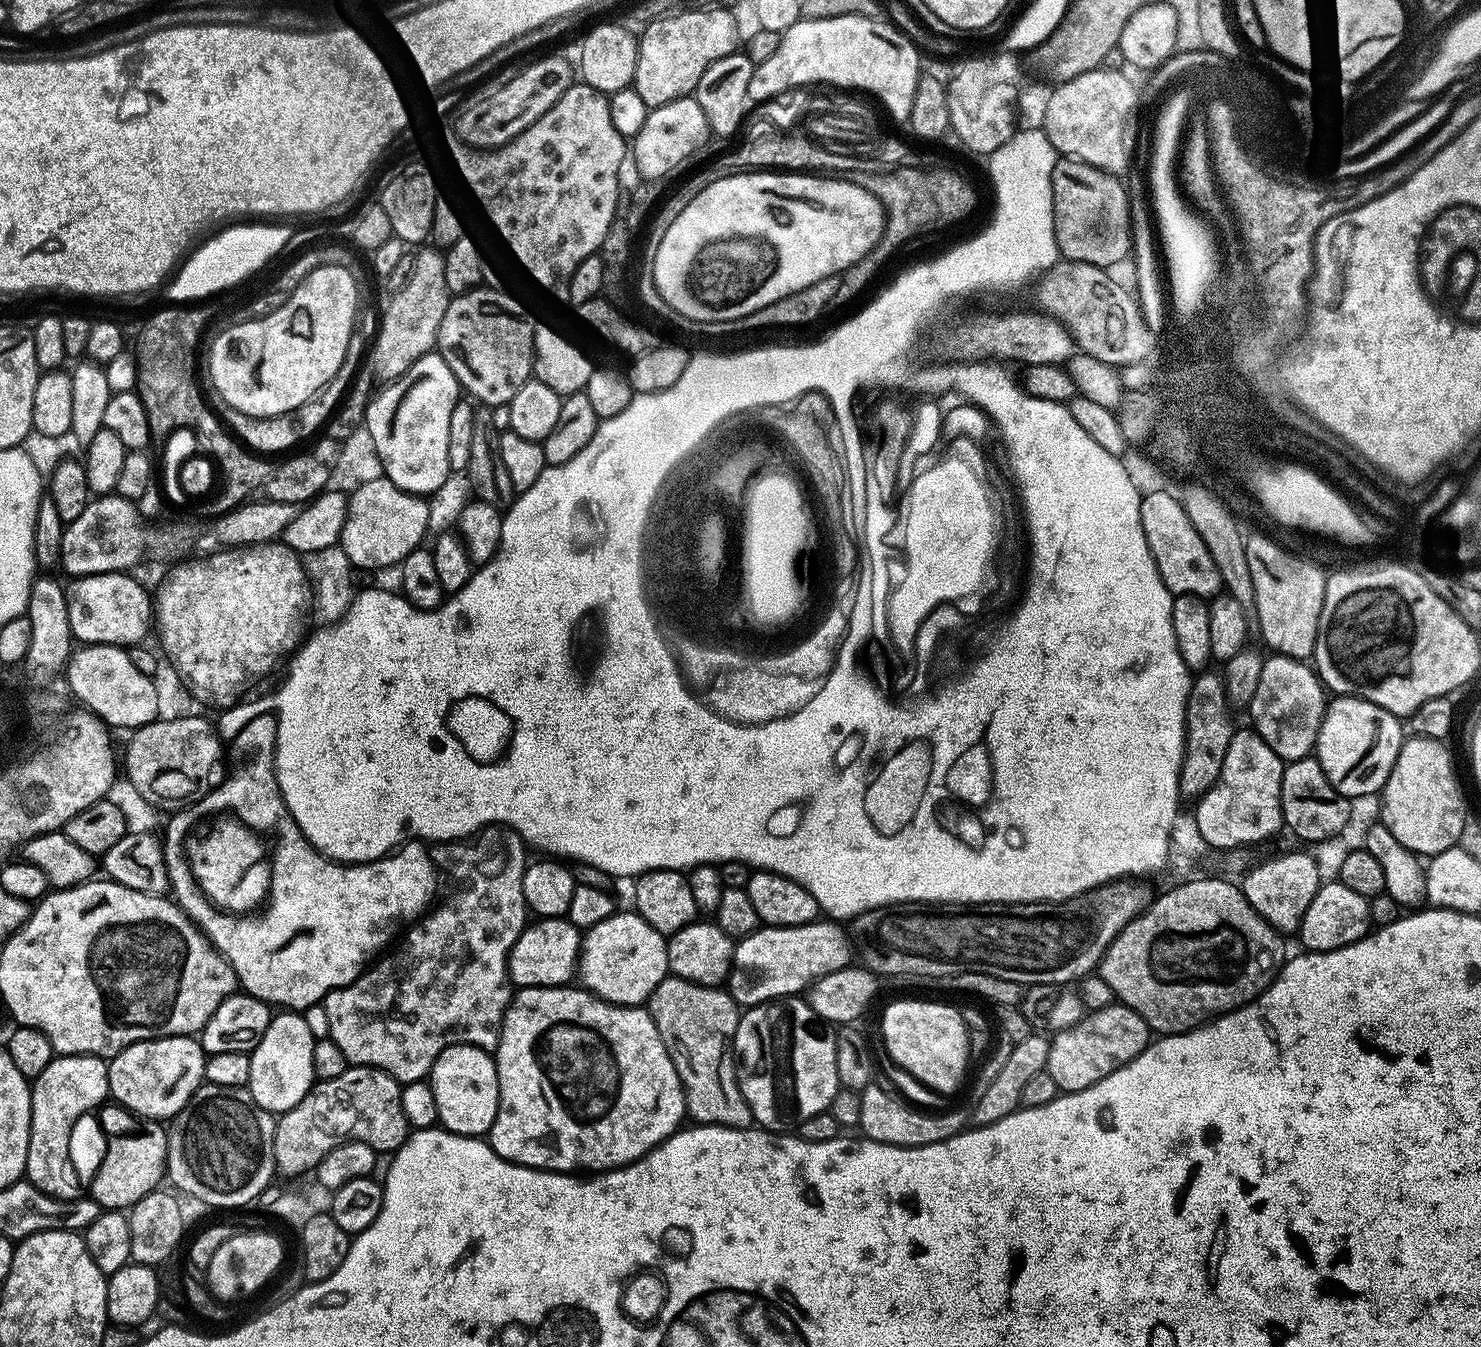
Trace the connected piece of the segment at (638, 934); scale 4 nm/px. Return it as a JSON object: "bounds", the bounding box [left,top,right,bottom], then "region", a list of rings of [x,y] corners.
{"bounds":[578,910,669,1006],"region":[[[617,910],[606,922],[598,922],[598,926],[587,929],[580,942],[580,963],[578,965],[578,980],[587,991],[609,1000],[612,1004],[629,1006],[643,1005],[652,991],[669,976],[668,941],[658,930],[654,930],[635,910]]]}

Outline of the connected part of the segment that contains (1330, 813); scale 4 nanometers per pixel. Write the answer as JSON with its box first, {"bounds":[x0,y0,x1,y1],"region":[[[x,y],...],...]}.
{"bounds":[1280,754,1353,840],"region":[[[1309,754],[1301,760],[1289,760],[1282,774],[1280,809],[1284,815],[1284,828],[1292,831],[1300,840],[1328,840],[1336,836],[1348,824],[1352,816],[1353,801],[1338,794],[1326,778],[1315,755]]]}

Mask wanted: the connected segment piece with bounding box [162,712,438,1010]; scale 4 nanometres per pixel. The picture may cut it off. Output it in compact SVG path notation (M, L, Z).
M266 712L259 715L258 718L245 719L243 725L244 729L236 736L236 744L248 752L253 752L256 757L245 768L238 769L225 784L218 785L213 792L205 791L195 804L173 811L169 815L172 817L168 820L168 829L164 834L162 833L162 845L170 892L175 903L179 904L188 919L208 937L208 942L216 947L217 952L221 952L227 958L228 965L234 970L239 987L247 995L258 998L263 1004L275 1006L280 1010L308 1010L304 1008L312 1008L315 1004L317 1007L329 992L354 983L360 973L365 971L369 961L379 957L397 939L396 924L402 923L403 920L415 922L429 911L430 905L437 899L435 896L438 869L432 863L429 849L420 842L401 844L395 852L382 857L381 860L372 860L368 864L341 864L335 860L329 860L319 850L312 847L299 826L292 821L290 810L280 793L280 787L276 781L275 715Z

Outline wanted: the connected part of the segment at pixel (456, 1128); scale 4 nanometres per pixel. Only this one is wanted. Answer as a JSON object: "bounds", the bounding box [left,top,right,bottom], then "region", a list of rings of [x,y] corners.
{"bounds":[430,1044,498,1137],"region":[[[455,1044],[442,1050],[442,1054],[438,1054],[436,1065],[432,1067],[430,1083],[434,1090],[434,1102],[438,1102],[438,1121],[446,1131],[459,1136],[487,1137],[498,1114],[498,1070],[489,1049],[473,1044]]]}

